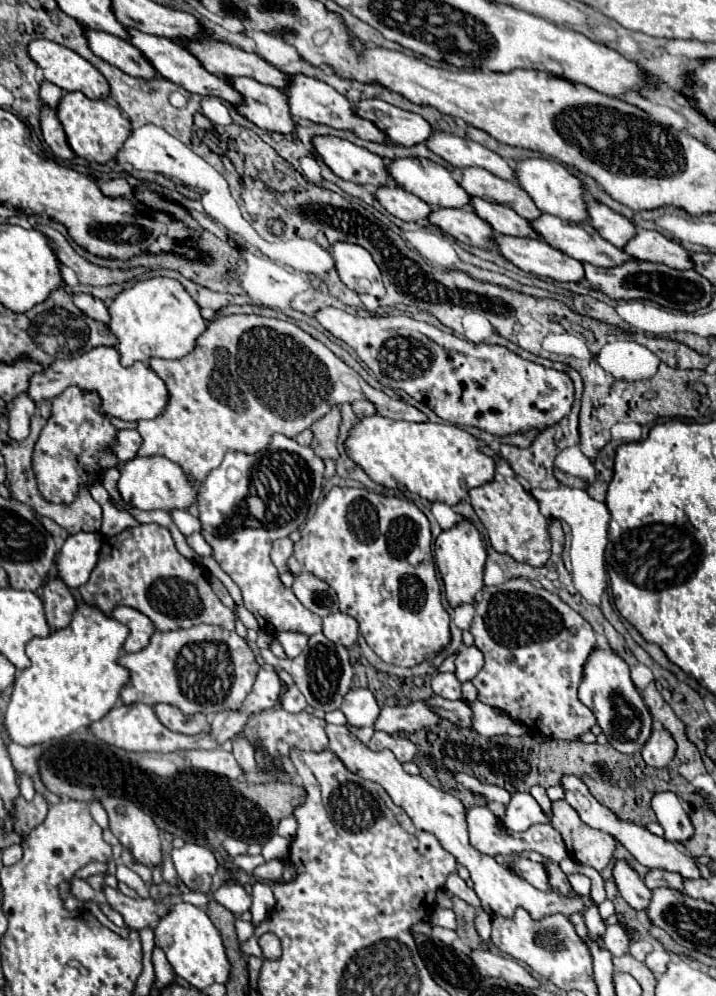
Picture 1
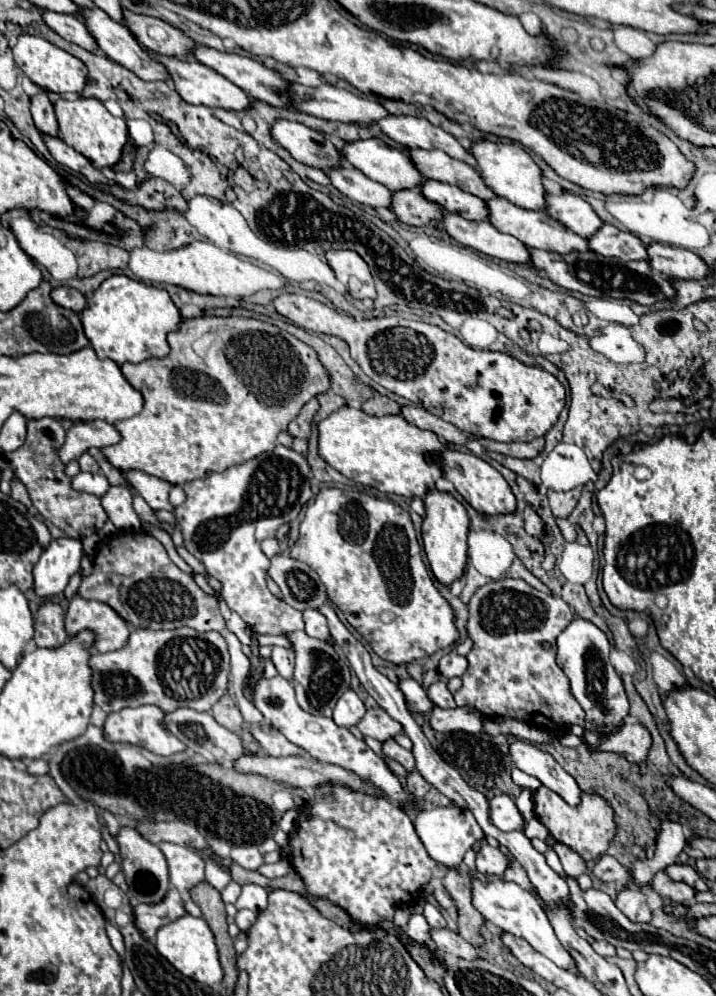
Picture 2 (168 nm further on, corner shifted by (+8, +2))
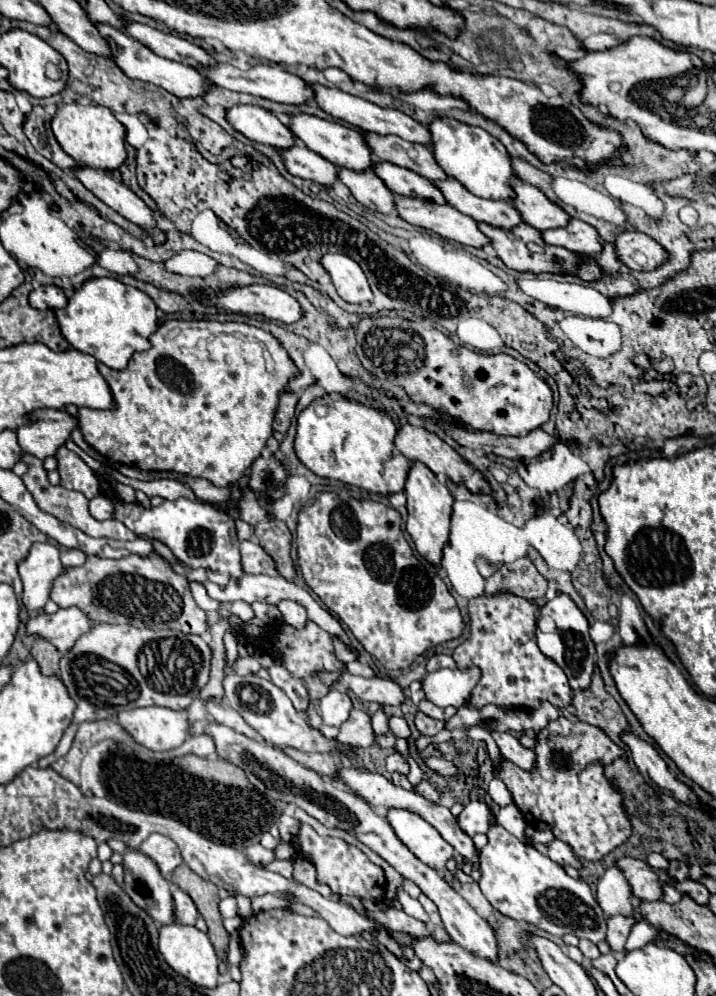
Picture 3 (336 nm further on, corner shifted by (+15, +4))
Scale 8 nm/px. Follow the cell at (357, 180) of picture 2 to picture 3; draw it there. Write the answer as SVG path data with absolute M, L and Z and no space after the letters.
M296 142L294 146L290 148L282 148L278 150L282 160L284 160L284 166L286 170L292 174L292 176L298 176L298 178L306 178L306 180L312 180L312 182L318 182L326 188L330 188L336 180L338 180L338 170L334 164L330 164L328 160L324 160L322 156L314 154L312 150L308 150L304 144Z

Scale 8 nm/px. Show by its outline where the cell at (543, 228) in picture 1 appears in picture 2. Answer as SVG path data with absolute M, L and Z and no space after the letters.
M493 198L487 204L489 204L489 210L491 210L489 222L497 230L515 236L517 240L521 240L527 246L535 246L539 250L555 250L557 254L569 254L571 250L587 250L587 238L581 238L579 234L567 230L561 222L557 222L555 218L551 218L547 212L525 210L525 208L519 208L515 204L507 202L505 198Z

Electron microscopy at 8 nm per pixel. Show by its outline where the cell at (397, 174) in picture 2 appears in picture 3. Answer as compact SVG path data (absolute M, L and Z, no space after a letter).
M300 112L300 114L288 114L288 118L290 118L288 128L296 136L296 140L300 140L302 144L306 144L308 150L312 150L318 156L326 158L334 166L346 166L346 168L356 170L356 172L364 172L364 170L368 170L372 166L372 152L368 150L368 146L364 142L364 136L358 130L342 126L340 122L324 120L324 118L312 116L312 114L304 114L304 112Z

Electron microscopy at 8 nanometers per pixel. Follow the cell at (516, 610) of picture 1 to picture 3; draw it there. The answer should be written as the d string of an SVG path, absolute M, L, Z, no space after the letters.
M504 592L498 596L472 598L468 610L470 610L470 636L452 652L452 658L456 660L458 668L478 666L482 670L482 678L472 690L468 706L482 708L486 704L498 704L508 708L536 708L540 706L540 700L546 700L556 708L564 710L570 704L572 688L568 684L564 670L554 660L548 660L548 656L544 656L536 644L536 616L538 616L536 604Z

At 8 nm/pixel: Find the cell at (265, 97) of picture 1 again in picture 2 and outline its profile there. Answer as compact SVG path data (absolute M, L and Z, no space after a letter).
M149 52L155 60L159 60L161 64L167 66L175 90L181 94L181 98L189 104L203 104L203 106L211 106L211 108L225 108L225 110L235 110L235 112L243 112L249 110L253 106L253 98L247 96L243 90L239 90L239 86L235 86L233 82L227 82L227 78L223 78L223 74L215 74L215 70L211 70L209 66L203 66L201 62L195 62L195 58L191 60L177 60L177 58L167 58L167 56L159 56Z

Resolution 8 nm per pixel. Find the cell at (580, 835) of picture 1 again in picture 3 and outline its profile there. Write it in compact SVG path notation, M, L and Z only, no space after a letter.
M560 716L558 720L552 720L546 728L536 732L534 752L536 752L536 768L532 768L532 772L518 768L506 758L502 758L500 768L492 768L494 776L500 778L510 790L514 804L526 816L528 824L536 828L548 826L558 840L566 842L574 850L578 858L586 860L600 860L602 856L606 856L608 852L612 852L630 838L632 826L624 810L624 796L616 792L610 780L604 776L604 766L620 758L624 752L614 742L610 742L610 738L600 728L590 726L586 722L570 722L566 716Z

